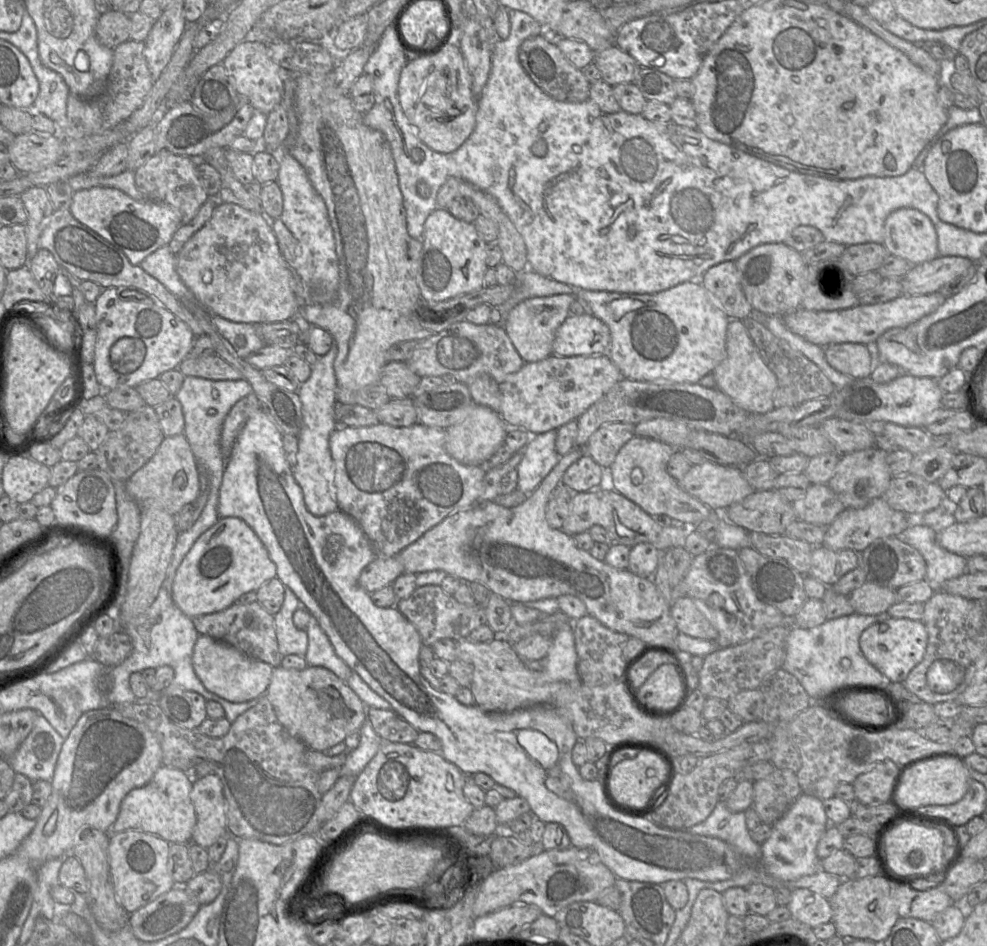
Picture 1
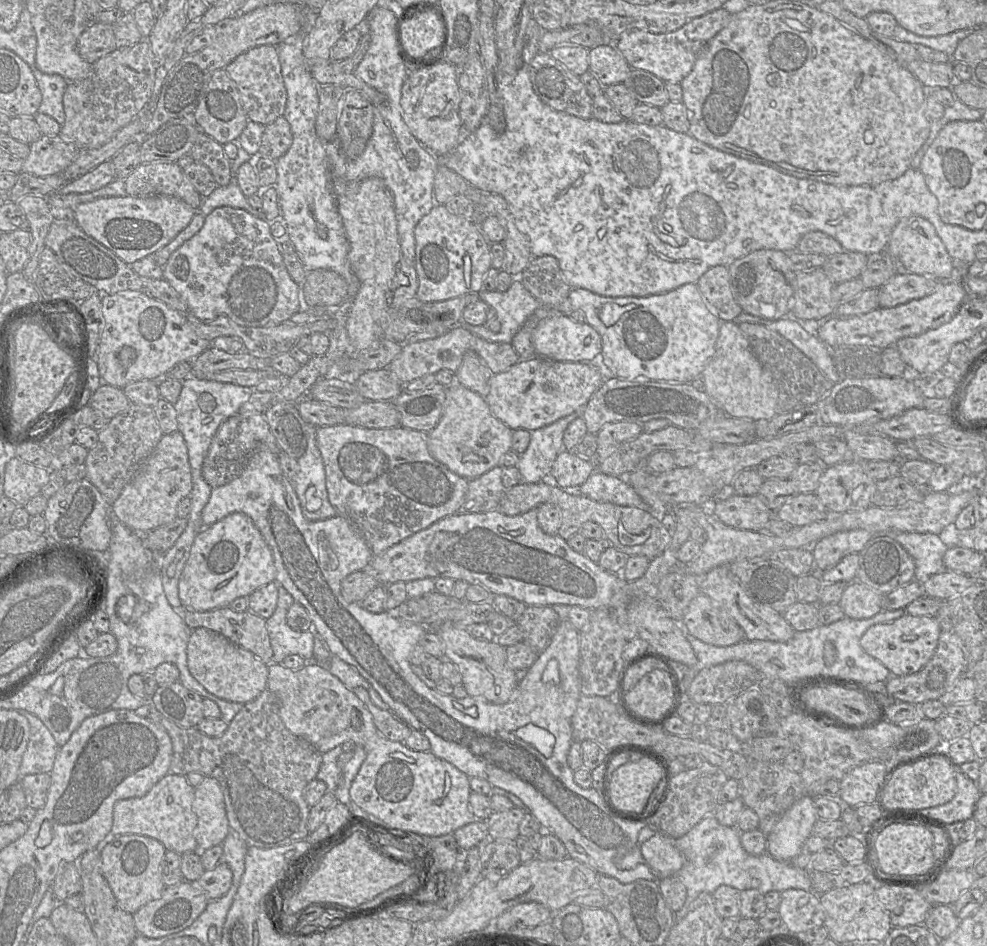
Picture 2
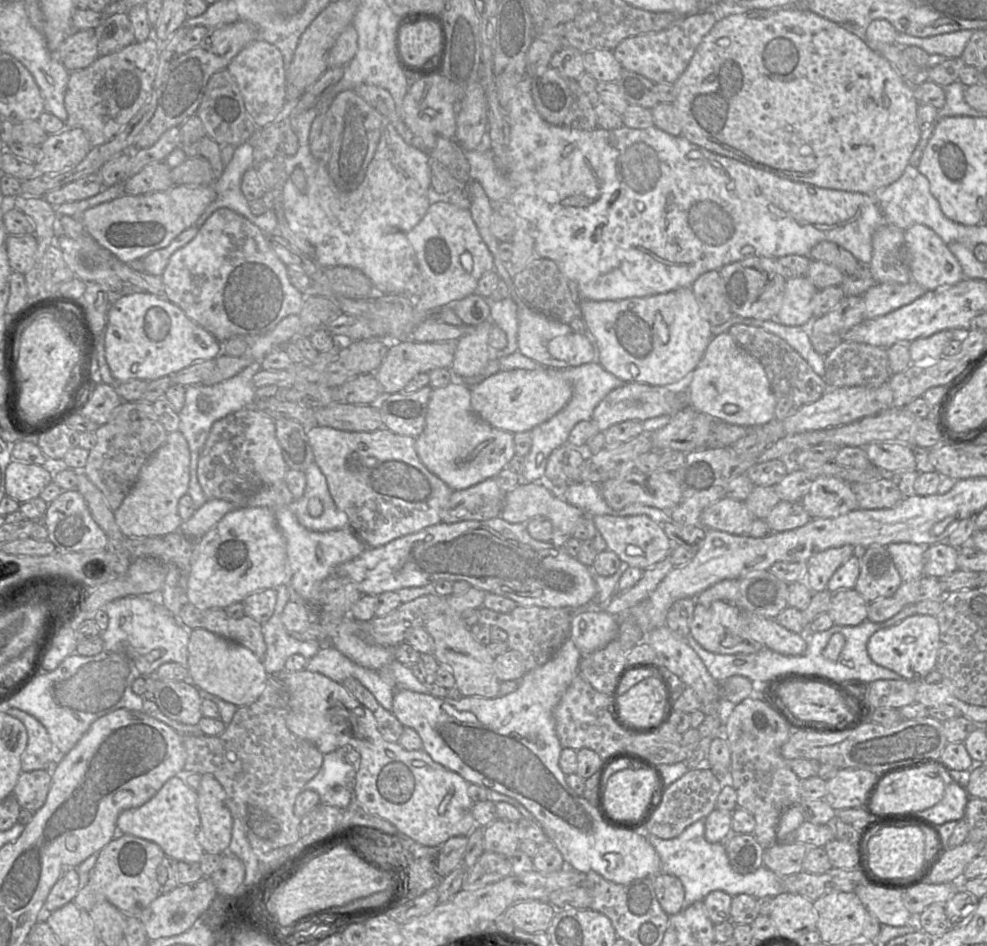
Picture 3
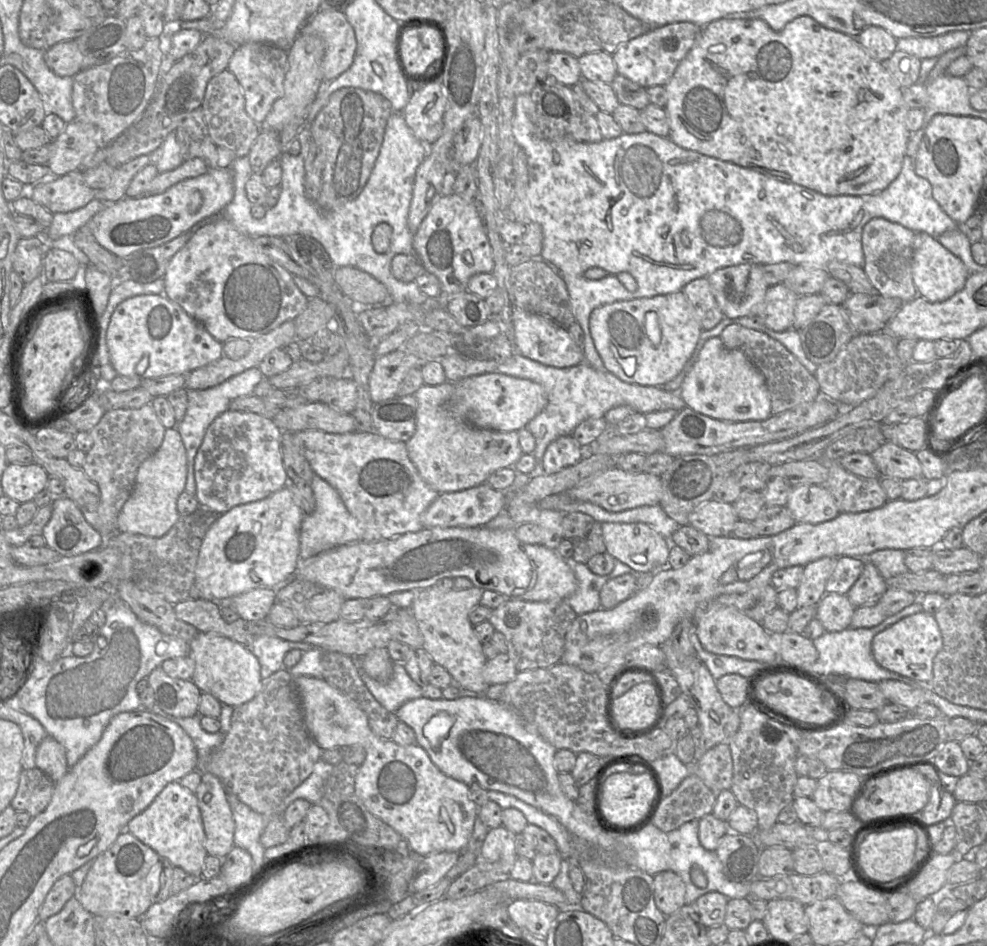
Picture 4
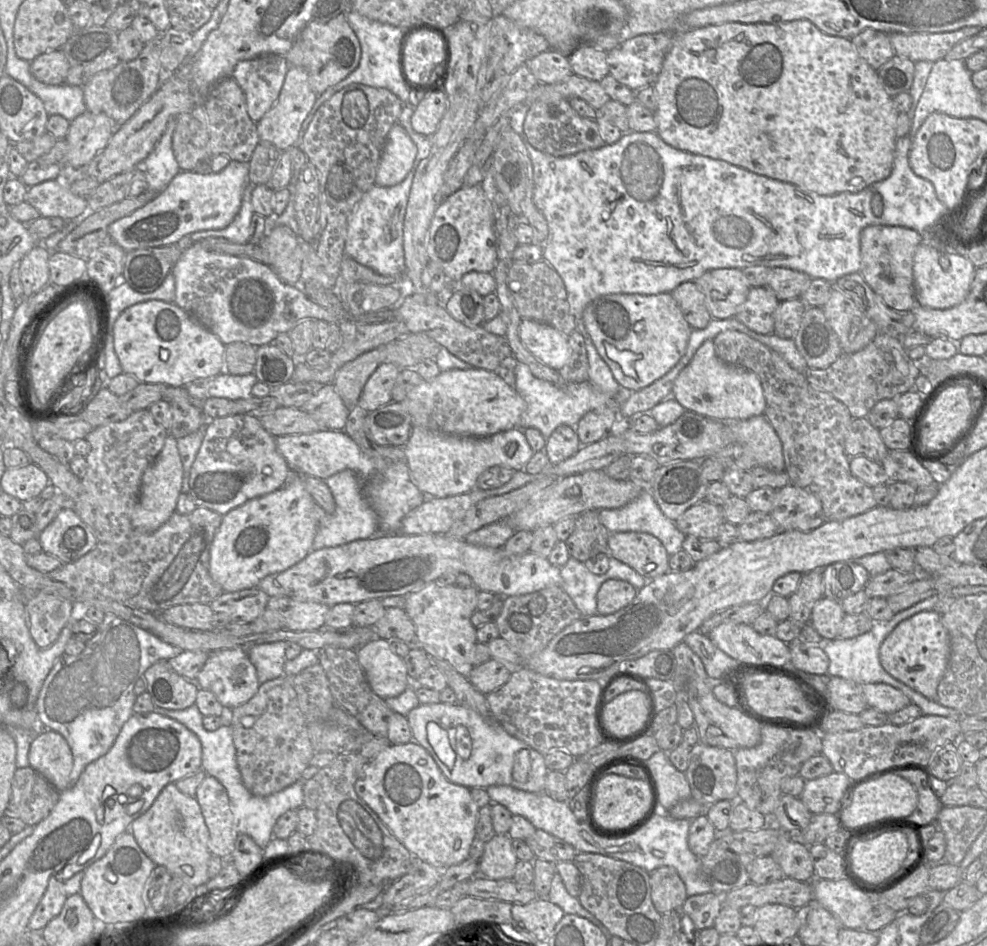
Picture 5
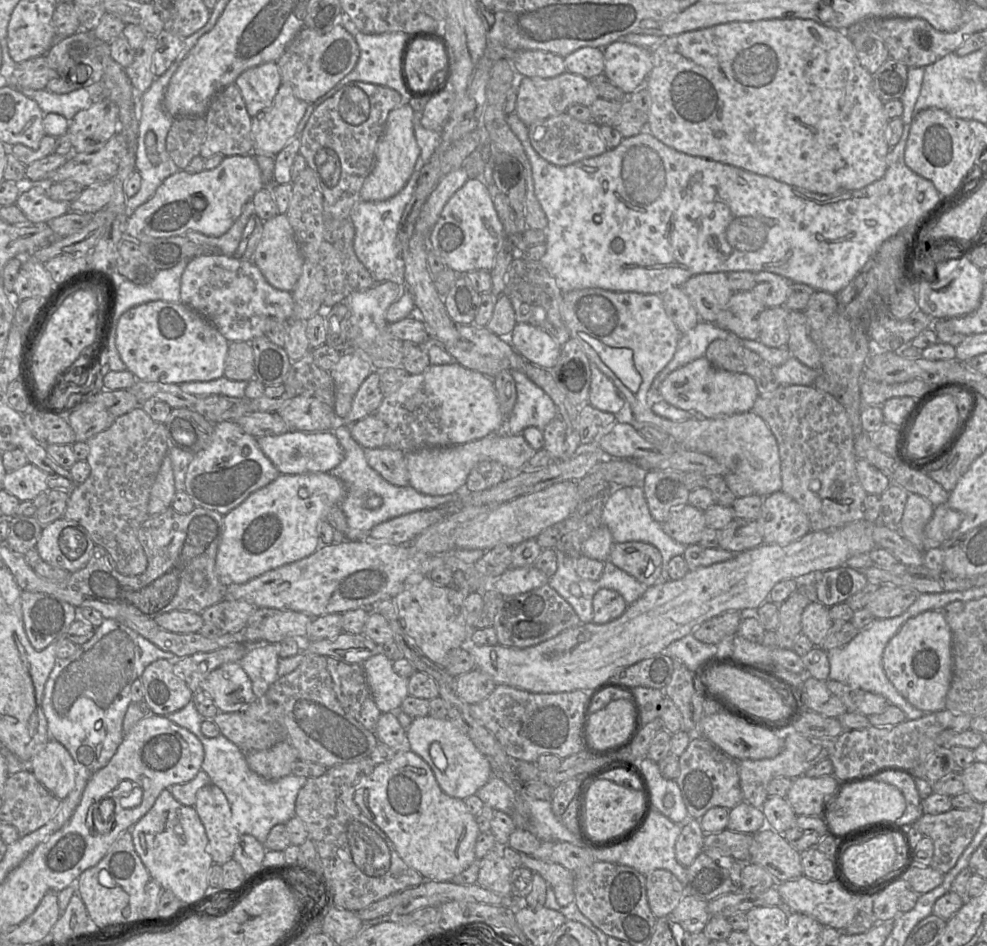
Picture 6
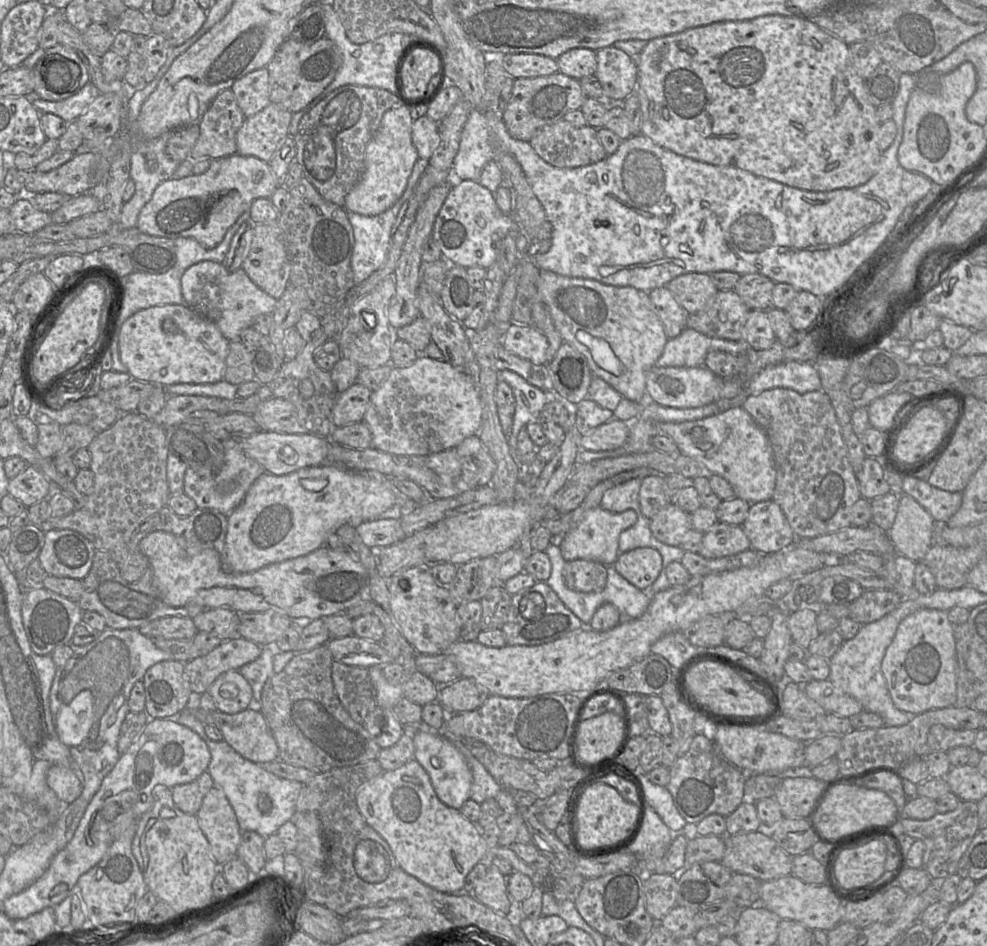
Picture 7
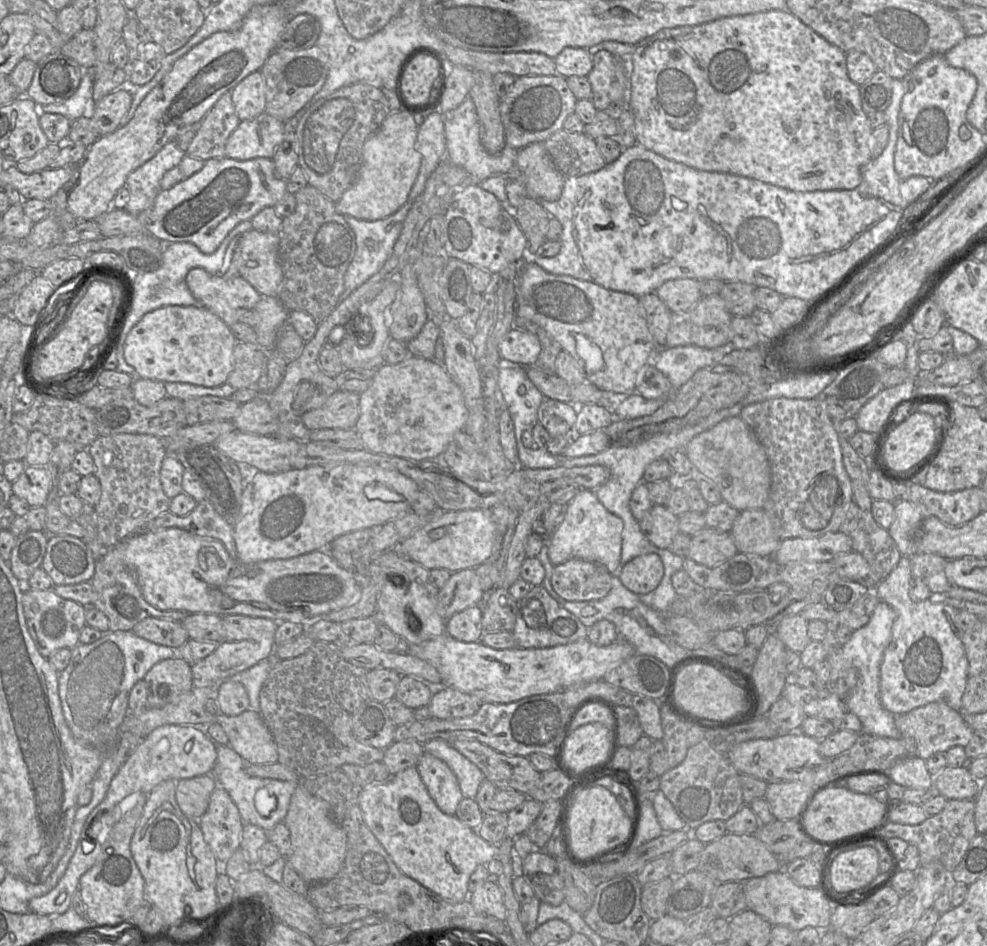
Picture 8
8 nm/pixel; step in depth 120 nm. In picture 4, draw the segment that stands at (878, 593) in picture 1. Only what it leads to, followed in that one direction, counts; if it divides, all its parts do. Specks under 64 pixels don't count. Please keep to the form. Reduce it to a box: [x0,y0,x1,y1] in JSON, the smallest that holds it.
[816,593,855,632]

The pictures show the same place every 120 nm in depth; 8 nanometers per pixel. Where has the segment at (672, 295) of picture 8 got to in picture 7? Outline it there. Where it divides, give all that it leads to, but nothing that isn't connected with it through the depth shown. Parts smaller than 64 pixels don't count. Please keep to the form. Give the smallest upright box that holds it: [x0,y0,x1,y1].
[667,272,718,315]

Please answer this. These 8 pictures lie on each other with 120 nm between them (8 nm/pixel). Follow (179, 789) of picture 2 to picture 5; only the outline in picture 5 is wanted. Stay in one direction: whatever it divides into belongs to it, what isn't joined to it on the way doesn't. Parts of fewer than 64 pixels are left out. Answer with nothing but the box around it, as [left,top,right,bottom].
[129,782,212,887]

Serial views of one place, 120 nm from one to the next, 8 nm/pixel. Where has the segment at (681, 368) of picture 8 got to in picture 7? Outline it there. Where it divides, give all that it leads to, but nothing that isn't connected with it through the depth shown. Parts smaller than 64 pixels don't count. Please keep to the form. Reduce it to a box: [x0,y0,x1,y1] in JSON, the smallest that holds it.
[655,328,751,368]

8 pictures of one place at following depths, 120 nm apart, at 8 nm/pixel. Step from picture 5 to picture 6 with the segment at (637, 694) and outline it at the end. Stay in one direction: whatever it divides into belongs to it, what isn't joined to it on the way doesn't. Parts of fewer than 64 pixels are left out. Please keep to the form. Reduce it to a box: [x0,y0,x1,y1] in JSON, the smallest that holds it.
[587,699,633,752]

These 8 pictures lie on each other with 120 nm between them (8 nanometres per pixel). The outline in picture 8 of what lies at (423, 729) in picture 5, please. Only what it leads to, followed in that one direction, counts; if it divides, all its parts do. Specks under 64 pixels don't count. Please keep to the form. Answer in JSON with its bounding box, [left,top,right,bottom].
[416,752,463,815]

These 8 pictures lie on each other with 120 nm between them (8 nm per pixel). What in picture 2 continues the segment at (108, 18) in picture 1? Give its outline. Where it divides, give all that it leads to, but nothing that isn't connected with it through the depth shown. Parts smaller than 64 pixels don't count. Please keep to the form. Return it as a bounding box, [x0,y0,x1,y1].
[77,21,117,64]

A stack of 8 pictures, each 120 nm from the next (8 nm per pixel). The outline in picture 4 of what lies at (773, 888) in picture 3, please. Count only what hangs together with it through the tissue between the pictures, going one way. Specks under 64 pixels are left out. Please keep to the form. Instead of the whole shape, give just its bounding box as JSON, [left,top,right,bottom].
[621,819,750,904]

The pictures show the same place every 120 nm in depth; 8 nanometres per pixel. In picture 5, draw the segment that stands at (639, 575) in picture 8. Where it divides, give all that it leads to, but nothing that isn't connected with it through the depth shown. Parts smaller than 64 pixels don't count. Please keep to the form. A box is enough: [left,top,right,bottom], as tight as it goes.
[607,532,669,580]

